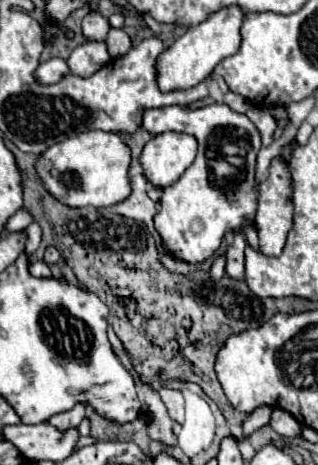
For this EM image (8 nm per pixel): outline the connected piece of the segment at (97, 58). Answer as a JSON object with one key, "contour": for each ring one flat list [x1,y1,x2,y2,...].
{"contour":[[82,43,78,45,72,55,68,57,68,65,70,65,70,73,80,75,80,77,90,77,92,73,96,73,100,67,104,67,106,63,110,63,110,53,106,43]]}

